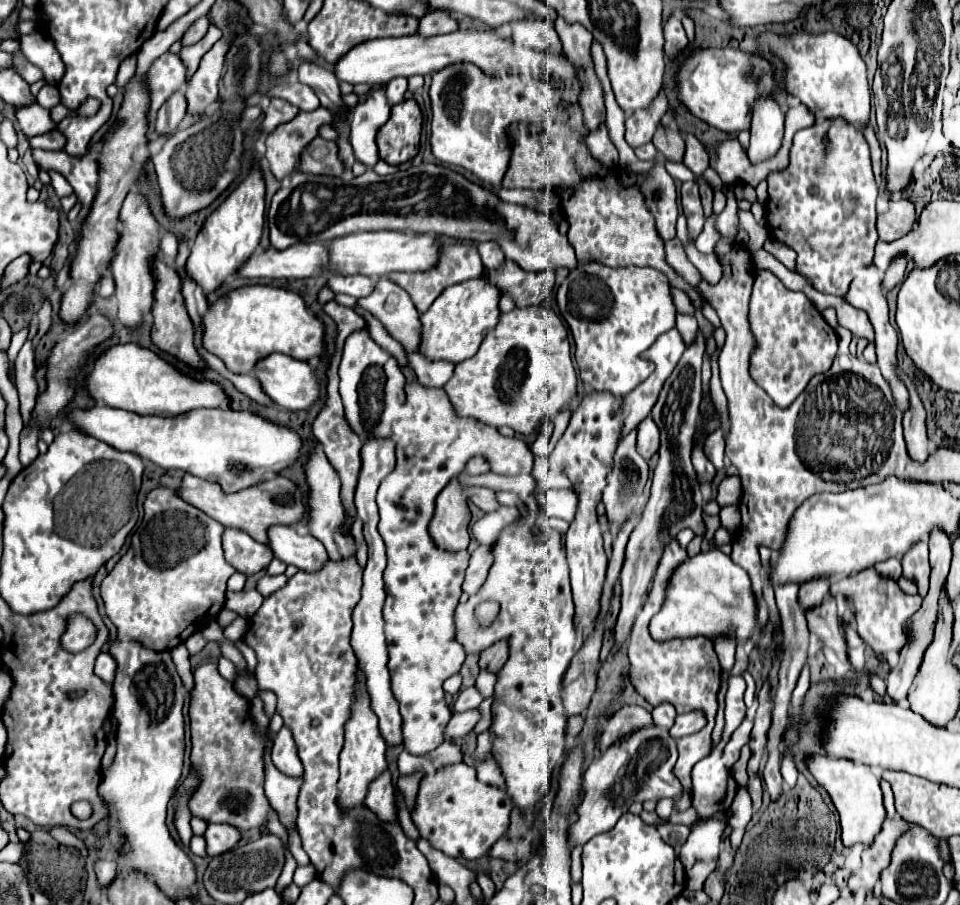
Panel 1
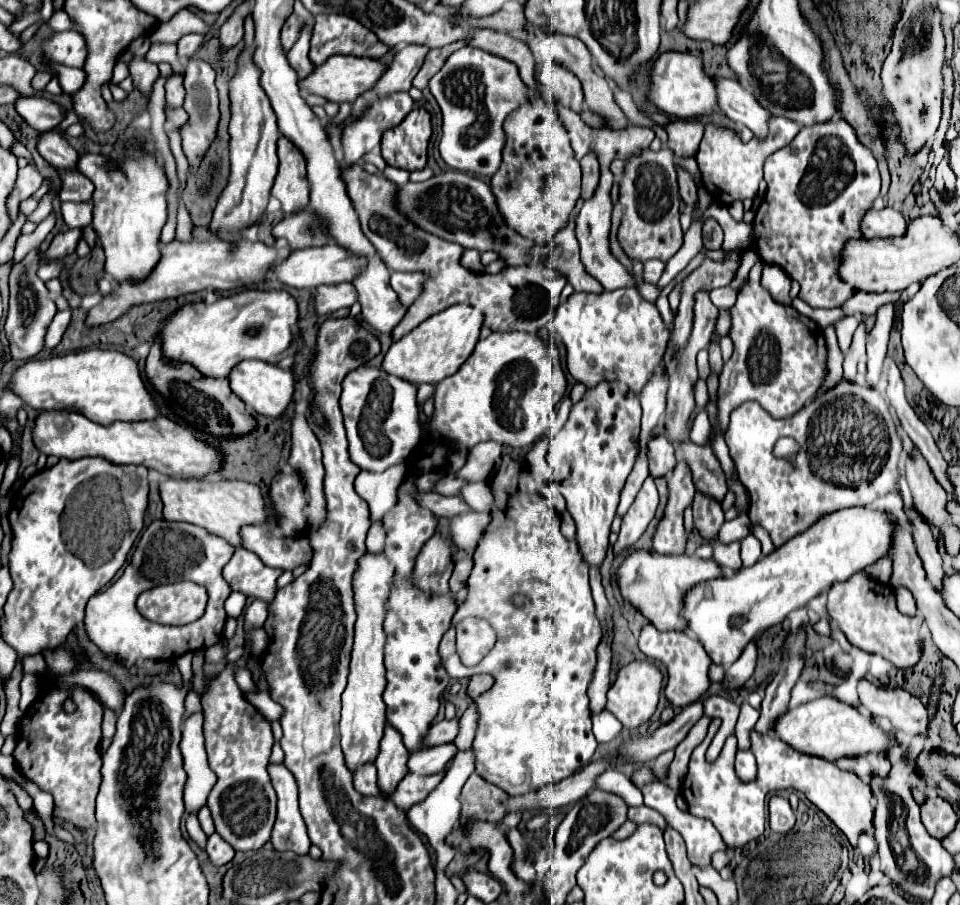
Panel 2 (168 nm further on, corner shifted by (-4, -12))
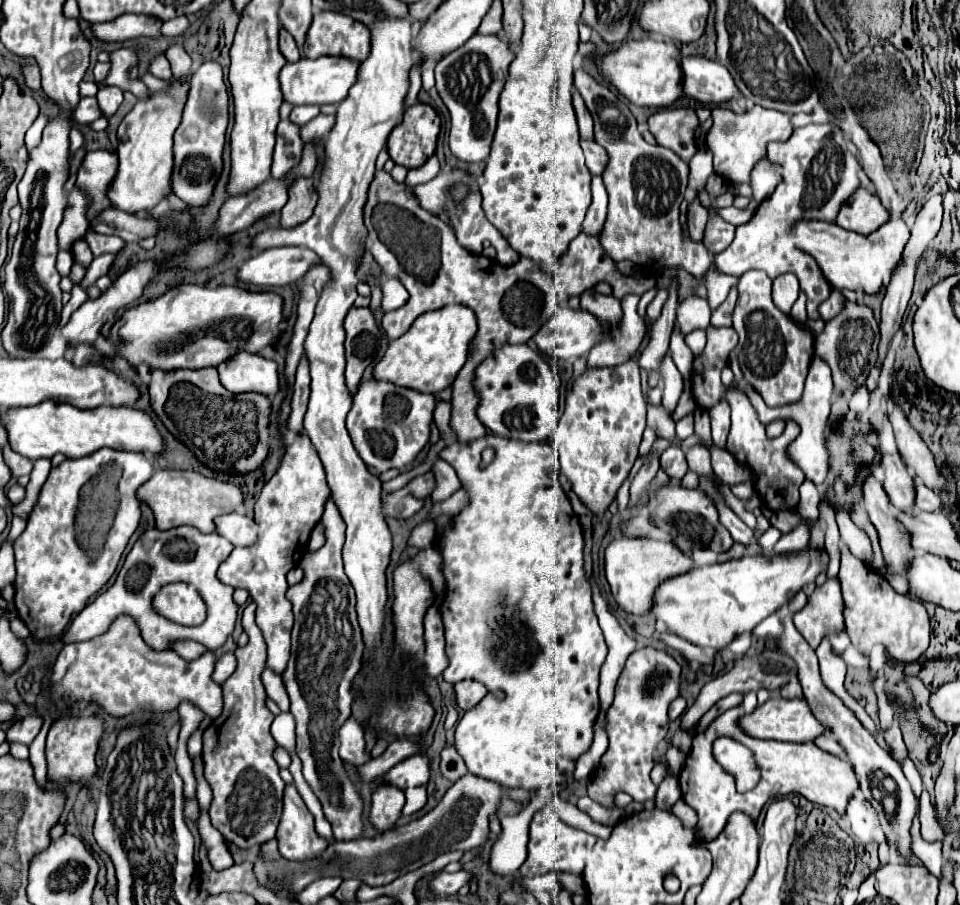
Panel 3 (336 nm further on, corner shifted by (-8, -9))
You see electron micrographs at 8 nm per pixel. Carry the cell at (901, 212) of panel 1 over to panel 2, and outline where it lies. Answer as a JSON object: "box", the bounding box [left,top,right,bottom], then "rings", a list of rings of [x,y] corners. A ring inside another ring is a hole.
{"box":[863,208,907,238],"rings":[[[895,208],[871,210],[863,218],[863,238],[899,238],[907,232],[907,220]]]}

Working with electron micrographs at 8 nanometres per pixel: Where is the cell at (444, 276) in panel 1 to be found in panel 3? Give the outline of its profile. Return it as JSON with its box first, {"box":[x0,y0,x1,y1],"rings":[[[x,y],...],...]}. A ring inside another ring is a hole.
{"box":[383,277,409,311],"rings":[[[393,277],[383,281],[383,311],[399,309],[407,301],[407,297],[409,297],[409,293],[403,287],[403,283],[399,283]]]}

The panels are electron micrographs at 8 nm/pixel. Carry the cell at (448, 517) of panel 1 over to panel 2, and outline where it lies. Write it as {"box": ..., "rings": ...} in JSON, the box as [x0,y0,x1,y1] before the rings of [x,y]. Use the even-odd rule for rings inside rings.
{"box":[413,532,455,594],"rings":[[[435,532],[423,546],[423,552],[417,556],[413,572],[415,584],[431,594],[447,594],[449,578],[455,568],[453,552],[455,546],[451,544],[447,532]]]}

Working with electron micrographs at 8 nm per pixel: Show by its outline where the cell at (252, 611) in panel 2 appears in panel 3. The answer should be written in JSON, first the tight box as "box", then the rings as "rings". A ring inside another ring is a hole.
{"box":[203,601,285,847],"rings":[[[249,601],[243,609],[243,617],[241,617],[241,625],[245,629],[245,633],[249,635],[249,643],[241,649],[235,649],[235,657],[237,657],[237,669],[235,673],[221,685],[223,687],[223,713],[207,727],[205,737],[203,737],[203,761],[205,761],[205,779],[213,789],[213,799],[209,805],[209,819],[211,825],[223,833],[223,837],[241,847],[255,847],[267,839],[271,839],[277,831],[279,819],[281,819],[281,811],[283,811],[283,789],[285,783],[279,777],[279,767],[277,761],[273,759],[273,751],[277,747],[273,735],[271,735],[271,723],[273,723],[273,713],[265,707],[265,689],[261,683],[261,673],[265,669],[265,661],[267,661],[267,645],[263,641],[263,633],[255,623],[255,603]]]}

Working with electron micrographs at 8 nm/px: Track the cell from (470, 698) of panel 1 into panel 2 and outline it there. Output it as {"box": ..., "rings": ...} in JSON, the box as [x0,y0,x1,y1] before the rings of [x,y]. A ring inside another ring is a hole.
{"box":[427,718,459,746],"rings":[[[459,718],[437,722],[437,724],[431,726],[431,732],[427,734],[427,746],[453,742],[457,734],[459,734]]]}

